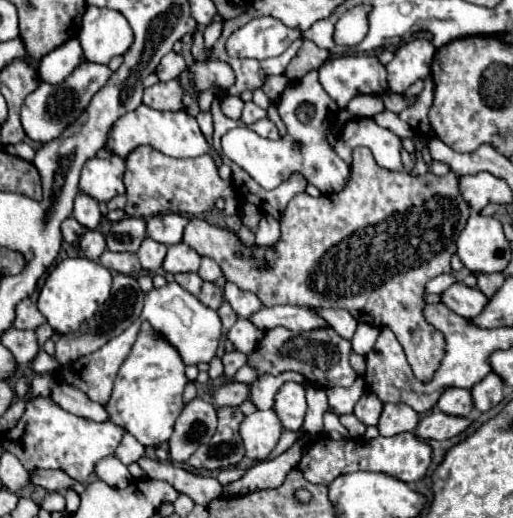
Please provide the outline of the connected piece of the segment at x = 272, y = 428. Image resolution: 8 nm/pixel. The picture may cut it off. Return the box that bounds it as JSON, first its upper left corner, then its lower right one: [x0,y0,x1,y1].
[240,409,284,461]

